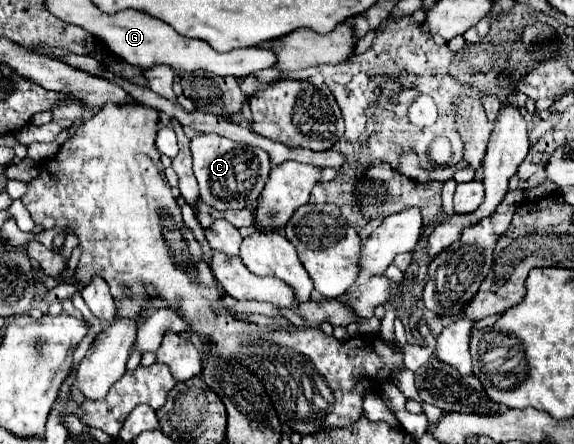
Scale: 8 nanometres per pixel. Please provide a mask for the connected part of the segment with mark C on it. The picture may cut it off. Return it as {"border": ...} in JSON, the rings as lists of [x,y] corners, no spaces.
{"border":[[[202,133],[194,137],[190,141],[190,151],[194,161],[194,175],[200,187],[200,199],[204,203],[218,211],[228,211],[250,207],[260,197],[270,173],[270,157],[266,151],[240,145],[216,133]]]}

